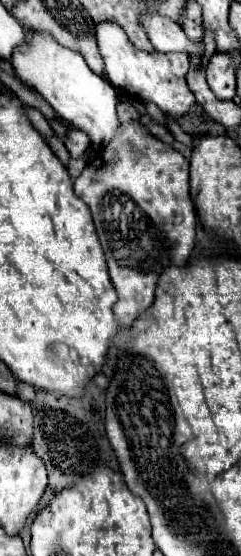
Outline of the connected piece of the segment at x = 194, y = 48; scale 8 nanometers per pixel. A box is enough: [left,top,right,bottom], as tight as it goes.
[145,17,205,57]

